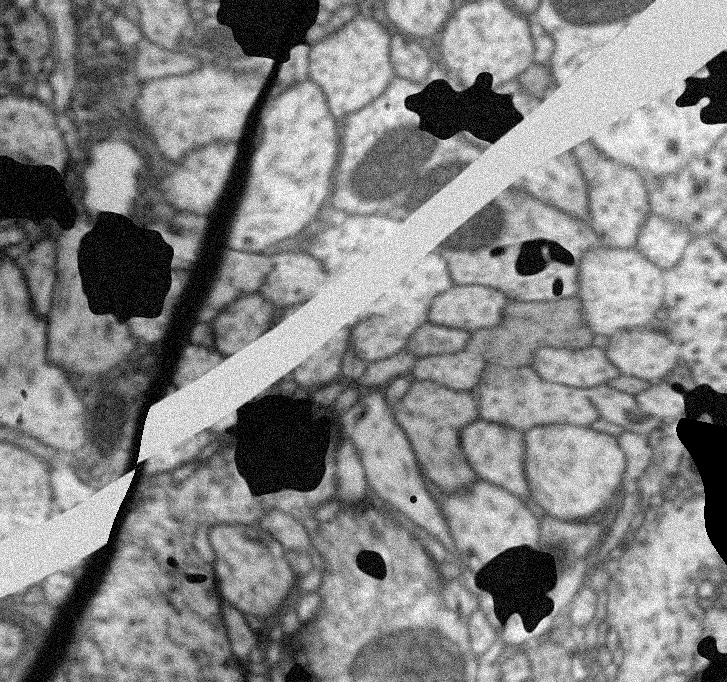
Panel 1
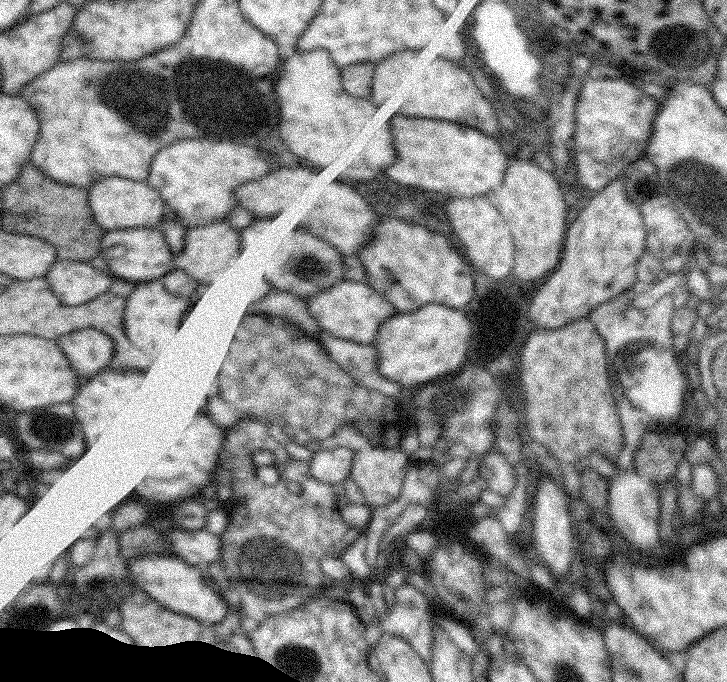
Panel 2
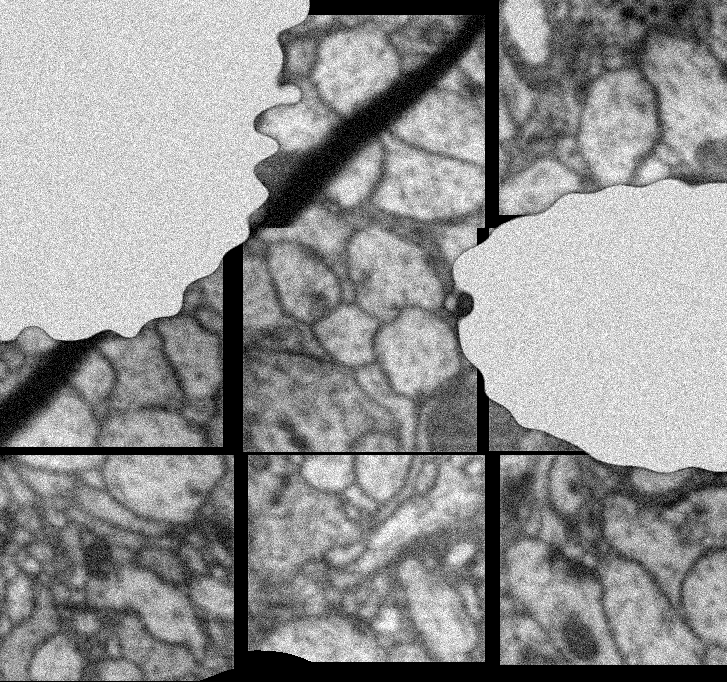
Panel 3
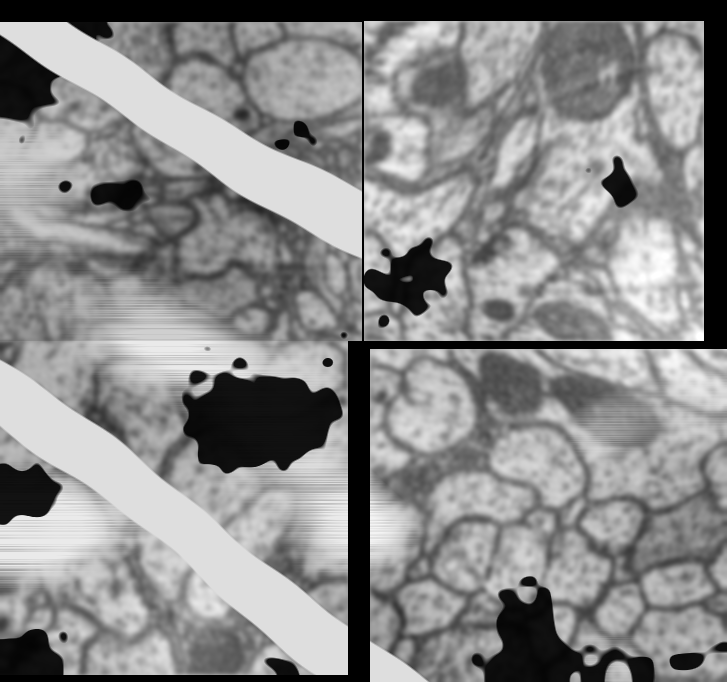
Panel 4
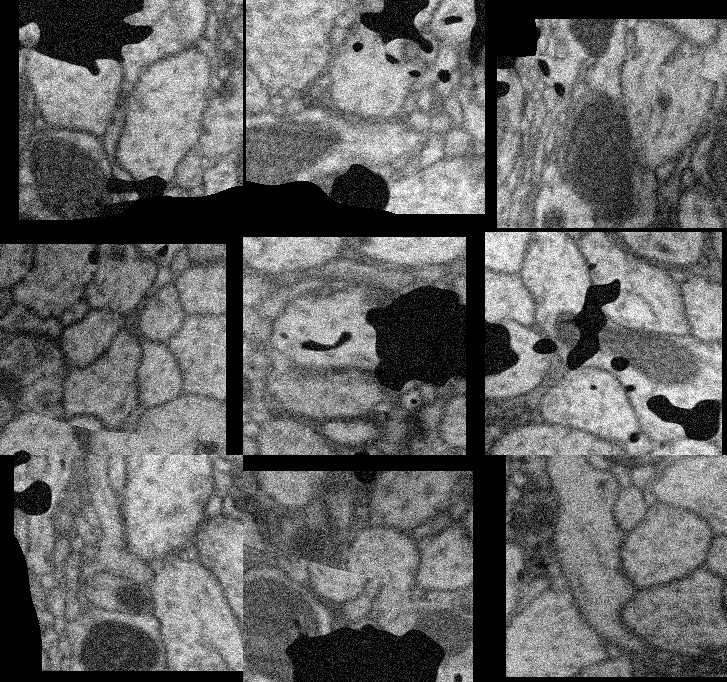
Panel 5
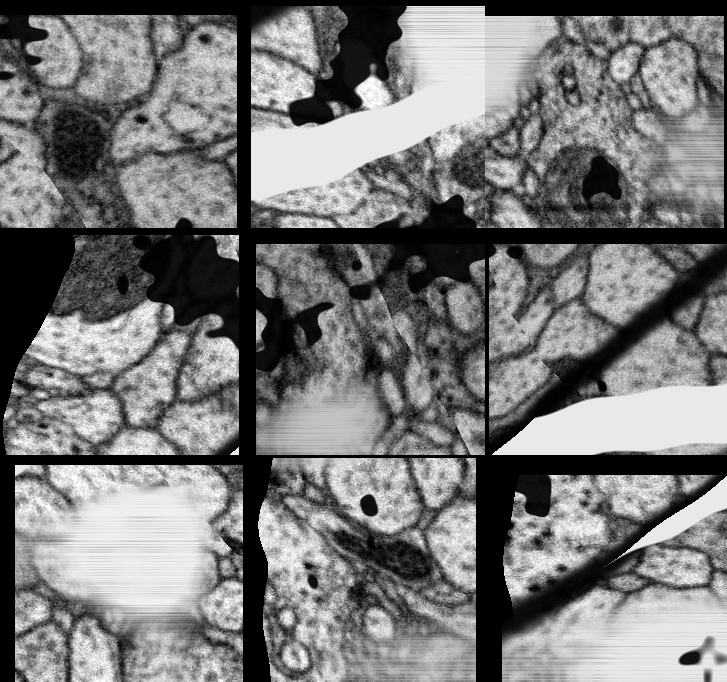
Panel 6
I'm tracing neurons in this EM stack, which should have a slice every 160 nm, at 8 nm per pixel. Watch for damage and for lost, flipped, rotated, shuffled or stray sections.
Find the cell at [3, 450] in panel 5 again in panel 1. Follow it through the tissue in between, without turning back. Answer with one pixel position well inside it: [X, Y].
[495, 537]

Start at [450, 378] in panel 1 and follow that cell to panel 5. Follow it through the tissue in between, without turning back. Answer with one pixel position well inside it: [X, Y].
[160, 316]

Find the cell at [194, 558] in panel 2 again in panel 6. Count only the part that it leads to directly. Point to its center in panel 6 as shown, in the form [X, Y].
[506, 173]

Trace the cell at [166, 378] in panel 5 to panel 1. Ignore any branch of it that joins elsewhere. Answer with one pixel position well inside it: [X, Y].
[492, 453]

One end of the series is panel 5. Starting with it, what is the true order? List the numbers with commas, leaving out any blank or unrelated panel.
5, 4, 3, 2, 6, 1

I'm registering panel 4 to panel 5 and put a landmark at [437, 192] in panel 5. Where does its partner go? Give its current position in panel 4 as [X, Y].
[30, 302]

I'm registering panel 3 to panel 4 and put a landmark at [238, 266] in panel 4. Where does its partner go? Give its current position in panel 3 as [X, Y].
[132, 615]

